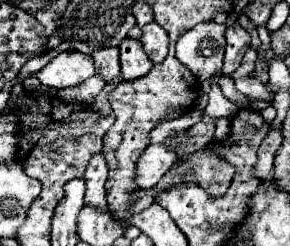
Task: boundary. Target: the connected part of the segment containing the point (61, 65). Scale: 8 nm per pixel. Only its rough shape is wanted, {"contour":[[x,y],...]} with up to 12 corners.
{"contour":[[59,53],[37,73],[47,87],[75,87],[95,75],[93,59]]}

